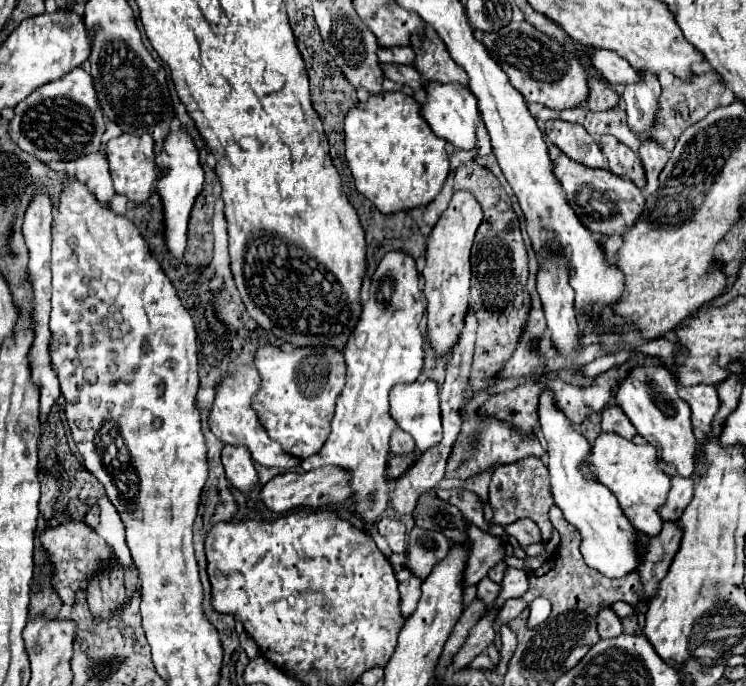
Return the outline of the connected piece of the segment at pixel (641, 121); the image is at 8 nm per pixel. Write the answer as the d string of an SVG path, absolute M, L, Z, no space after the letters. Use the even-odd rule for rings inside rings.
M641 72L641 78L641 84L627 84L623 88L623 102L629 128L635 134L651 134L659 122L661 86L651 72Z

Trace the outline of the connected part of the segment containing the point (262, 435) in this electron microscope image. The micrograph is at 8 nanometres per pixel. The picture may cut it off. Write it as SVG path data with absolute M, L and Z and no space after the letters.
M239 366L223 374L223 378L217 384L217 394L213 400L213 408L209 414L209 426L211 432L223 442L223 444L239 444L245 446L253 460L261 466L277 468L293 468L299 466L301 460L283 452L275 440L269 440L267 430L259 422L257 412L251 408L251 402L261 388L261 378L255 370L255 366Z

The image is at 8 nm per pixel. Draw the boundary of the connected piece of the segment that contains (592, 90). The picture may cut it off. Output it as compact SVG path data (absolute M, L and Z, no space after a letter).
M593 76L589 80L589 96L587 96L585 104L593 112L609 110L609 108L615 108L619 104L619 94L615 90L611 90L611 86L603 78Z

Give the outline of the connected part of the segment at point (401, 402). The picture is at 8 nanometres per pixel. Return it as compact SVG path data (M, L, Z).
M433 380L415 382L415 384L397 384L391 390L389 400L391 400L391 416L395 418L399 428L403 428L405 432L409 432L415 438L419 452L425 452L425 450L429 450L441 442L439 388Z

